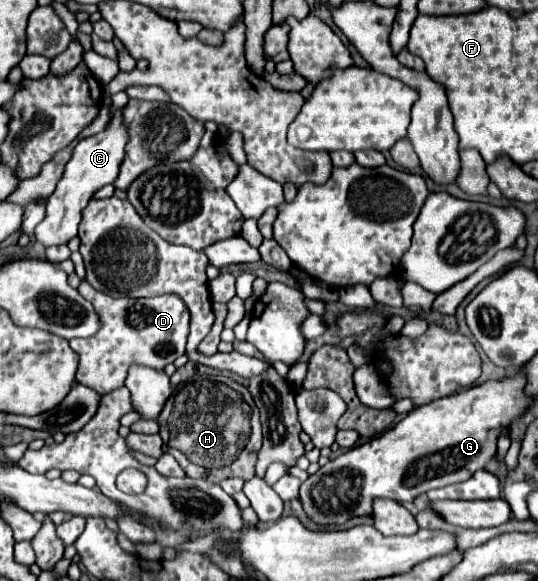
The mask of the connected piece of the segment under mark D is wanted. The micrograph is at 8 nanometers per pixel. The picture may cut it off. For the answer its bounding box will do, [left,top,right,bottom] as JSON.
[70,280,190,394]

